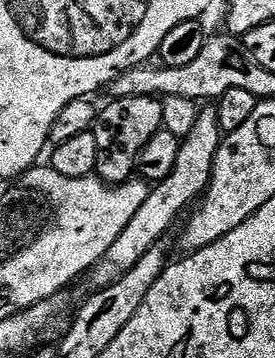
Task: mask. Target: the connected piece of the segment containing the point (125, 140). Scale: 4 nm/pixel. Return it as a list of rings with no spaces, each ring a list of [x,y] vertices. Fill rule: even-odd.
[[[117,97],[108,100],[108,105],[98,110],[93,132],[97,139],[97,161],[95,163],[95,173],[99,180],[108,183],[122,183],[132,180],[135,173],[137,155],[141,155],[141,147],[157,135],[157,131],[164,128],[163,124],[163,101],[159,97]]]

